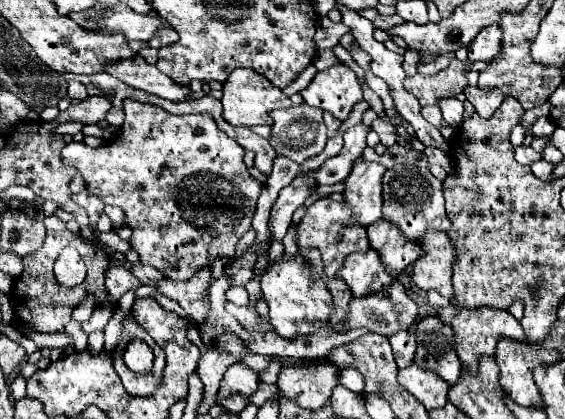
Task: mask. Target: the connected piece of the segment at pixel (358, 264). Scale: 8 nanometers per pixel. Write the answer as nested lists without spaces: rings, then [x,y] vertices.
[[[374,249],[366,253],[348,255],[344,267],[338,271],[338,277],[348,283],[354,297],[378,293],[394,283],[394,277],[386,271],[380,261],[380,255]]]

